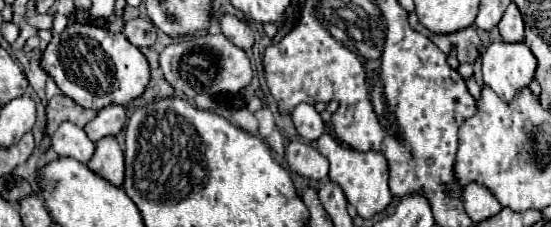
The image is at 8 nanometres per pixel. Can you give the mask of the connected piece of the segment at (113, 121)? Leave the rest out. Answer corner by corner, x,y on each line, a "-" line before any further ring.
108,105
96,113
96,117
86,123
84,131
90,141
98,141
108,135
116,135
126,121
126,109
122,105

